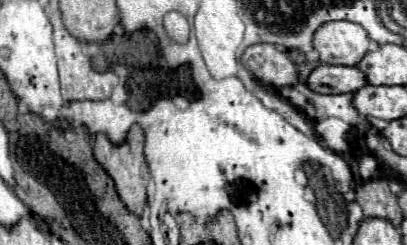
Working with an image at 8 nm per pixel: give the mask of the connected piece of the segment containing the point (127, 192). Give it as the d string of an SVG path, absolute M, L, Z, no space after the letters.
M132 125L130 127L130 139L122 141L120 145L114 145L104 133L98 133L96 139L94 139L94 157L108 171L108 175L114 179L116 191L118 191L120 199L126 203L126 207L132 213L140 215L142 205L146 201L148 181L150 181L148 165L146 165L146 159L144 159L144 131L138 125Z

